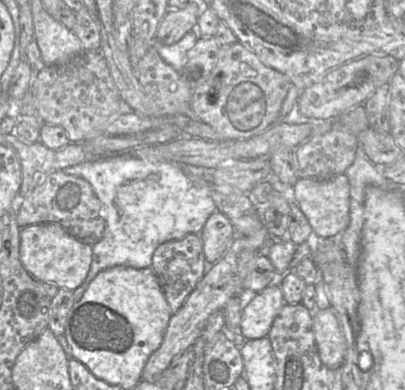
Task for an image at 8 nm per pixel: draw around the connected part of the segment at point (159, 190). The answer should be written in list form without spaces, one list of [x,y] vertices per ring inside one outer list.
[[[115,154],[112,156],[94,158],[92,160],[74,166],[66,167],[62,169],[62,171],[68,175],[81,177],[90,183],[90,185],[94,190],[94,193],[96,194],[97,198],[101,203],[103,217],[105,220],[104,234],[101,240],[92,246],[92,262],[87,277],[85,278],[84,282],[73,291],[73,297],[75,302],[81,299],[81,297],[83,296],[84,292],[88,288],[91,281],[96,277],[96,275],[100,271],[118,265],[130,266],[136,269],[144,269],[144,268],[151,267],[153,253],[159,245],[167,241],[181,239],[188,234],[192,234],[192,233],[199,234],[203,229],[206,221],[210,217],[210,215],[213,212],[217,211],[217,207],[211,197],[212,171],[208,171],[206,175],[187,175],[182,170],[180,165],[177,165],[175,163],[144,160],[144,159],[137,158],[133,155],[126,155],[126,154]]]

